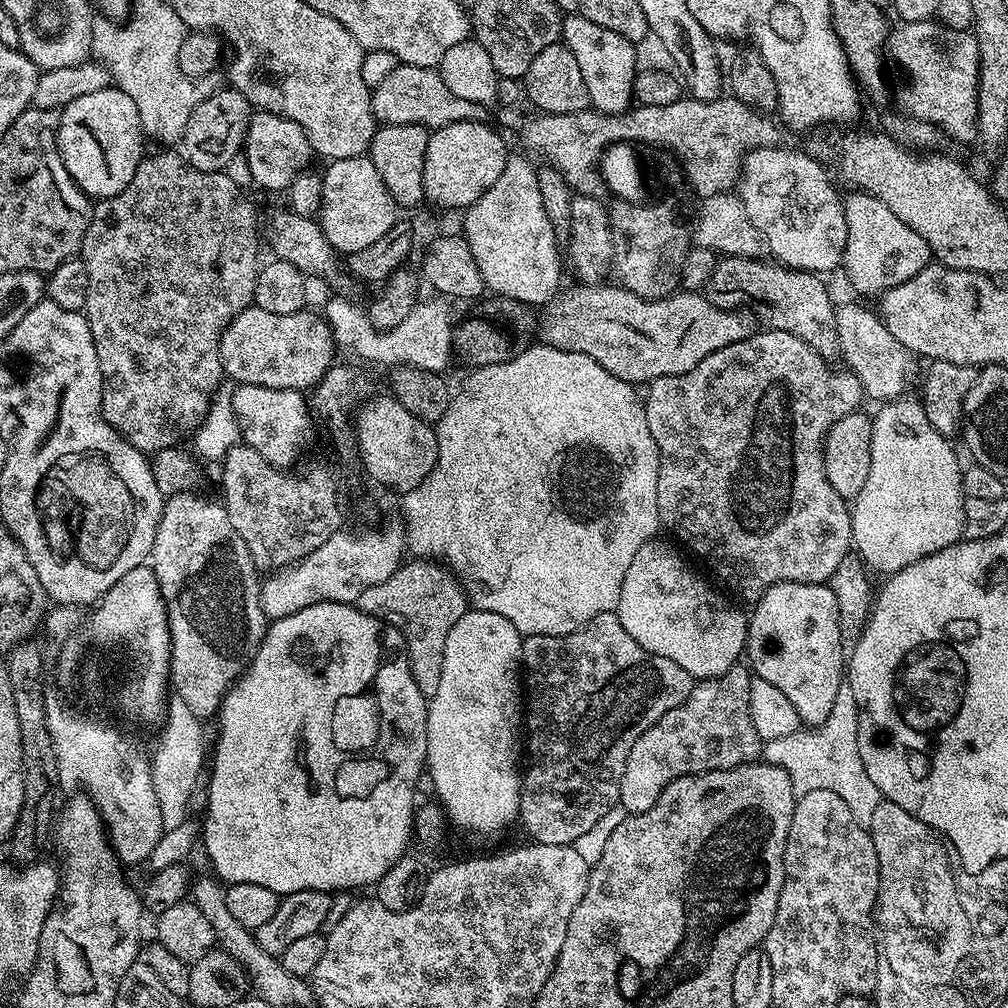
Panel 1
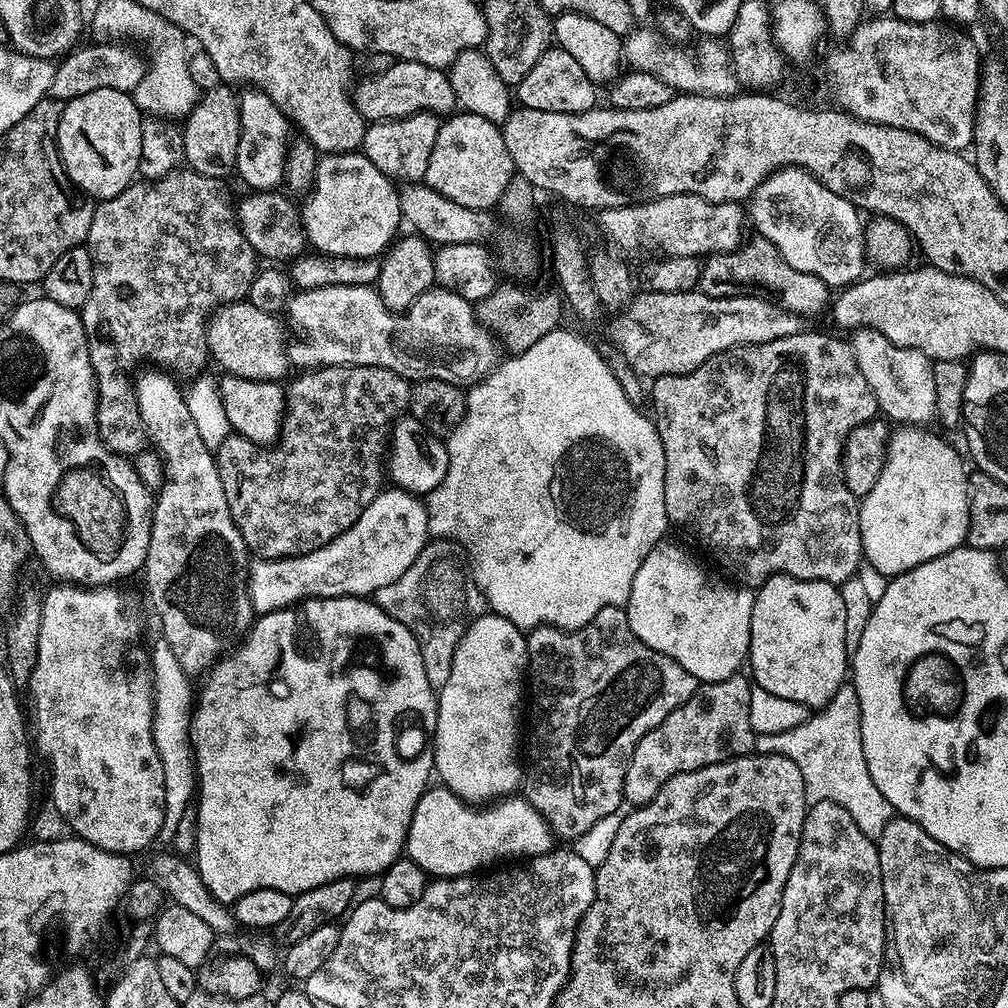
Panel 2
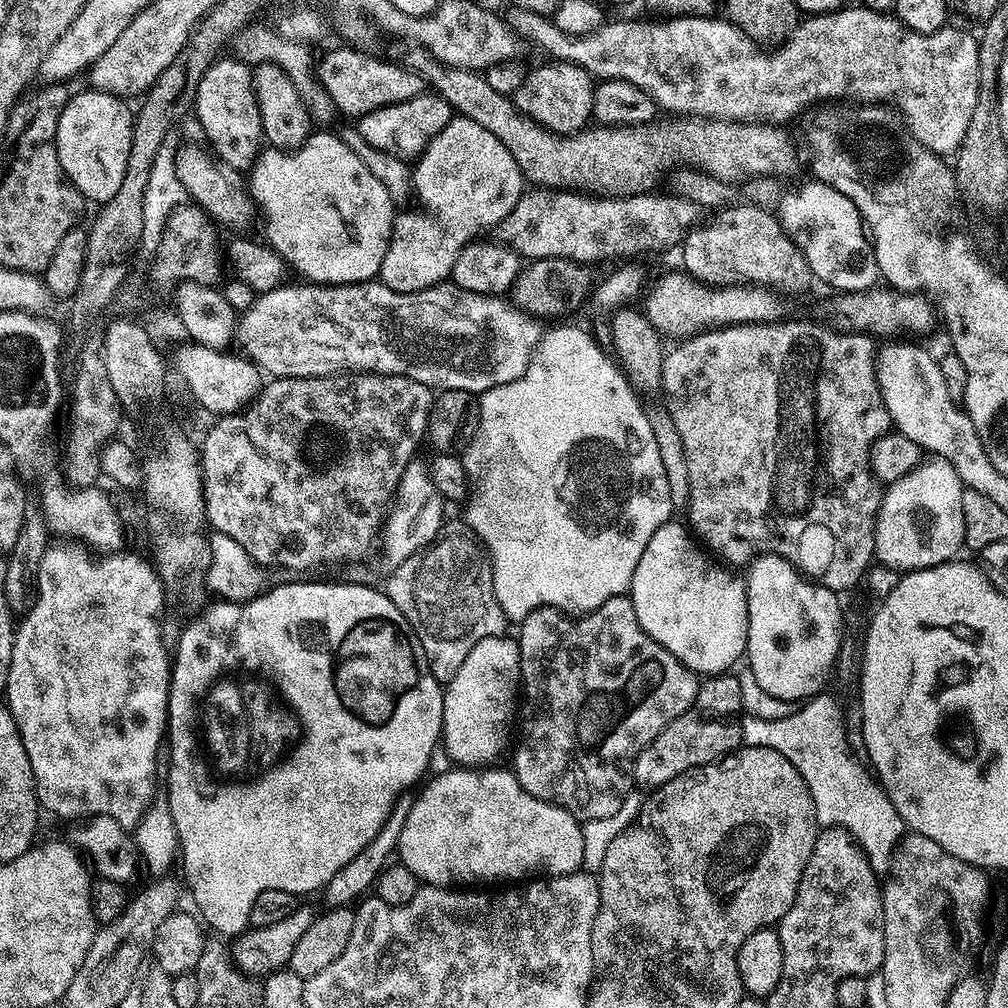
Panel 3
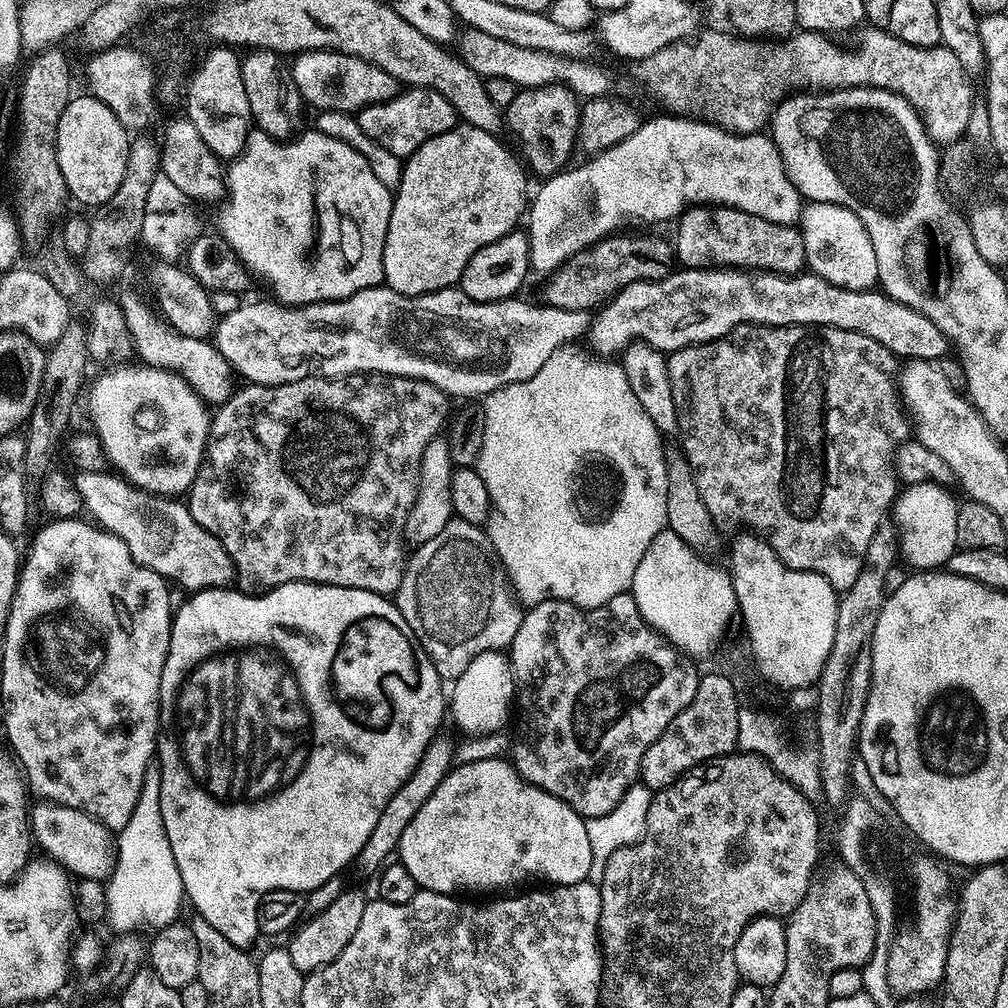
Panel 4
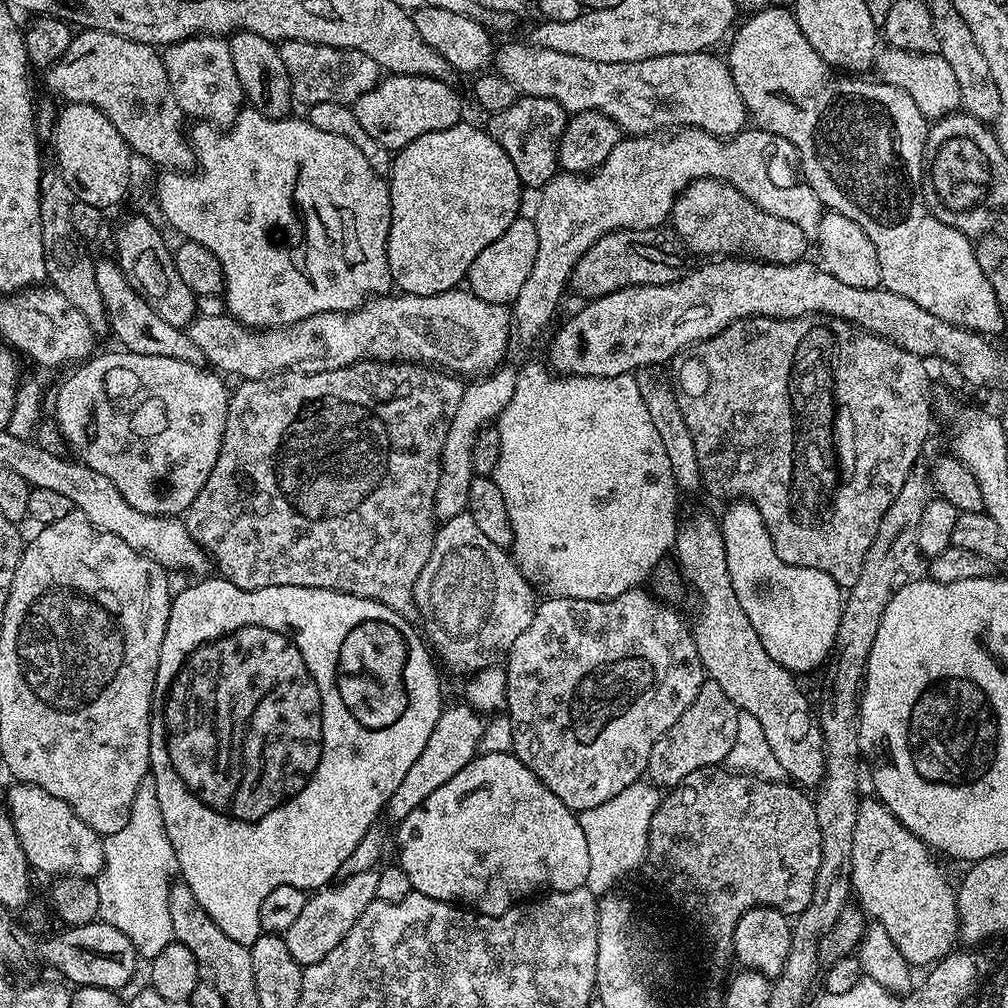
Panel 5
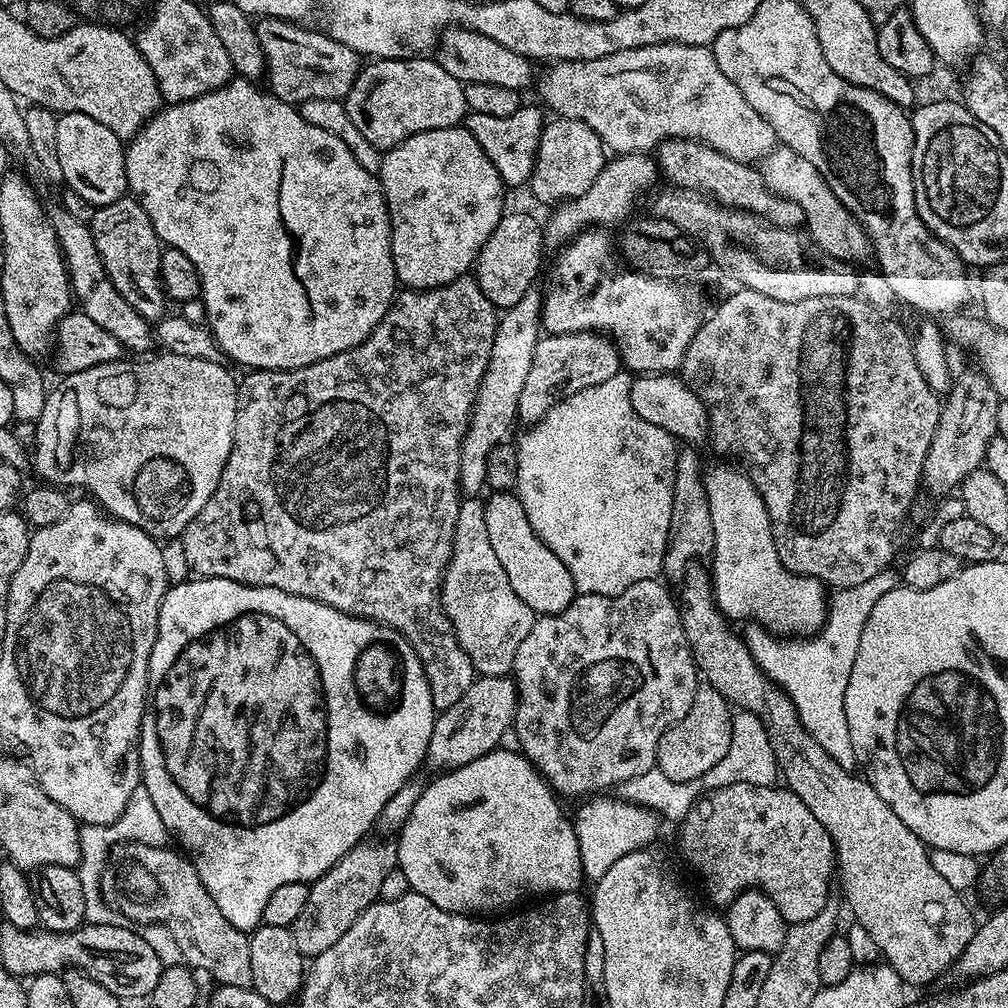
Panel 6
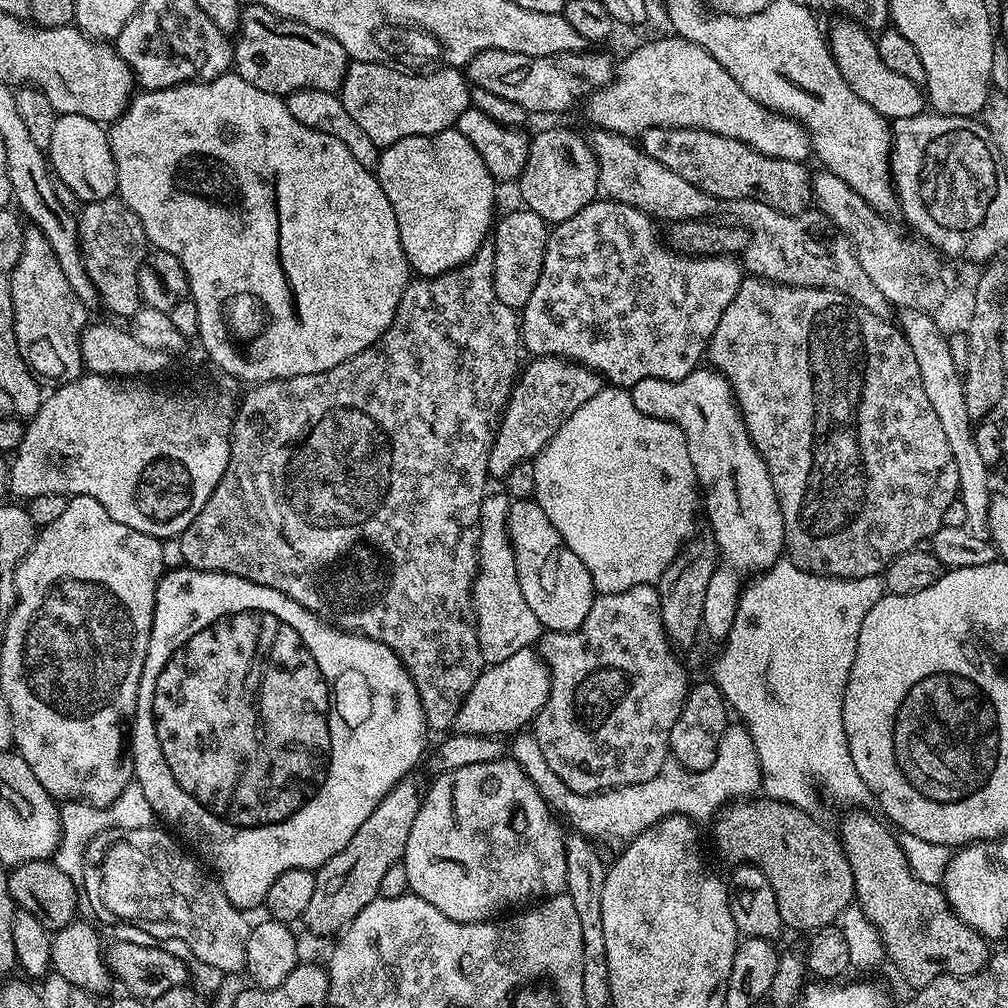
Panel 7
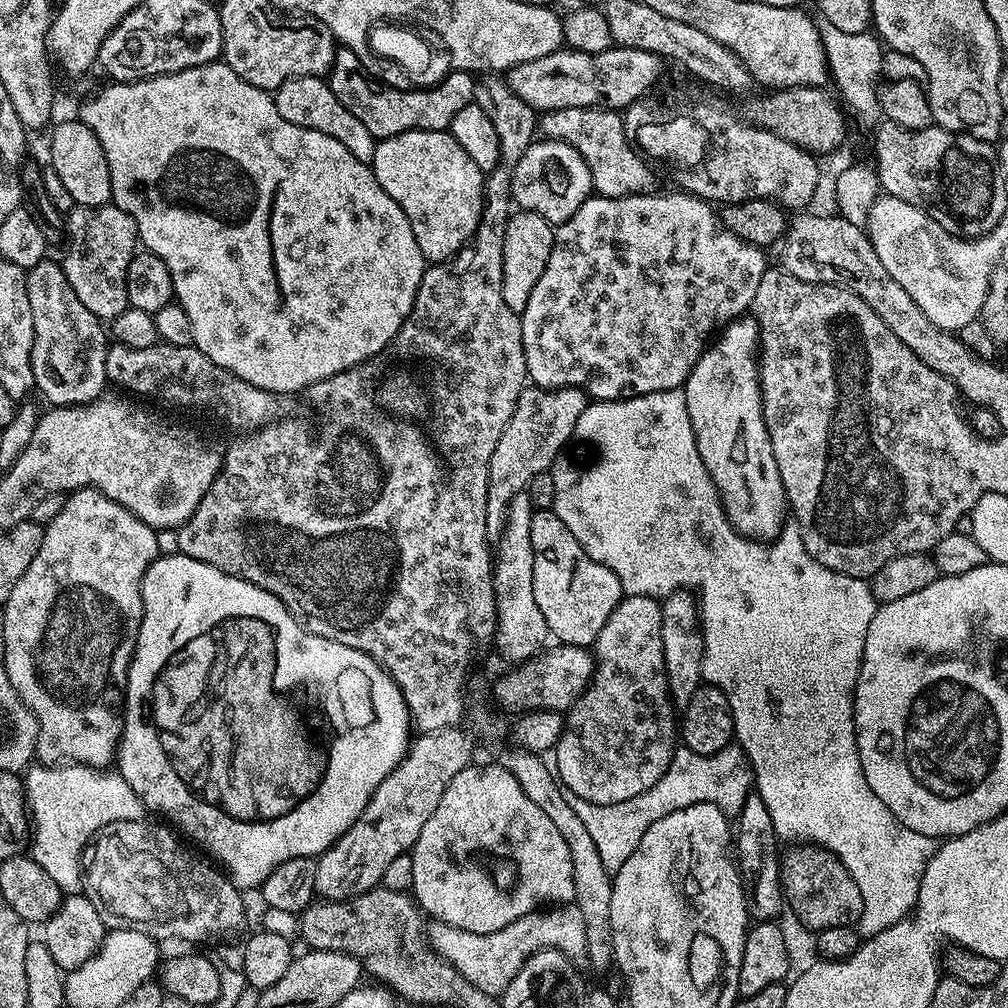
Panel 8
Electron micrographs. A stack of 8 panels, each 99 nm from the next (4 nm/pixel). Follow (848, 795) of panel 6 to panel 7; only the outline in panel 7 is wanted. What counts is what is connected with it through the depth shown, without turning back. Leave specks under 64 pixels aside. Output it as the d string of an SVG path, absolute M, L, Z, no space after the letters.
M864 810L850 813L840 829L842 843L854 874L855 903L880 931L887 959L896 963L912 990L924 988L939 976L978 974L990 959L989 941L958 918L944 897L943 887L922 882L912 873L897 833L879 815L860 811Z

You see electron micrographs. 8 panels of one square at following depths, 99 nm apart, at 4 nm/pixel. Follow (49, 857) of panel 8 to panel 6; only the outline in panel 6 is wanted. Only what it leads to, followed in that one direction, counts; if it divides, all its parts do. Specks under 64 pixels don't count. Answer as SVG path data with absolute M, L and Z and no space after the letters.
M142 786L130 794L130 802L126 802L126 810L122 818L118 818L112 824L98 826L97 824L85 824L80 829L80 862L78 871L82 882L82 894L86 898L86 910L89 914L95 914L99 908L105 907L104 897L100 890L100 879L104 868L108 864L108 853L118 844L149 844L150 846L165 847L169 843L170 833L162 822L154 802L150 798L150 790Z

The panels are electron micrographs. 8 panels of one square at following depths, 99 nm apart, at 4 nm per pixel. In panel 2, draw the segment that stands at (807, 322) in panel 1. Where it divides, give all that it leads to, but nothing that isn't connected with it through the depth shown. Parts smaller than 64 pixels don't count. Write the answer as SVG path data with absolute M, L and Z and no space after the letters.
M759 234L753 235L753 237L753 240L745 239L740 247L733 249L732 252L714 252L708 256L700 269L699 291L706 293L707 296L763 296L771 298L786 310L797 312L806 318L811 317L810 314L814 312L820 312L823 308L825 311L829 307L830 288L824 284L822 278L794 269L775 248L774 243L768 241L766 237Z

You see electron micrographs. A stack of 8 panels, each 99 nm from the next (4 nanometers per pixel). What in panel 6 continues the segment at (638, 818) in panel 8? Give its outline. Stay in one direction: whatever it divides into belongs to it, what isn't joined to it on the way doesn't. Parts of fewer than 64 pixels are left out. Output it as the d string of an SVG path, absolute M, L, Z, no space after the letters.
M740 710L732 718L732 745L726 758L722 758L722 762L718 762L718 766L714 766L714 770L707 772L700 781L674 782L670 778L666 778L666 774L662 774L660 768L654 767L646 770L646 774L638 774L638 778L630 778L625 784L619 785L618 792L624 800L632 804L651 808L665 821L668 819L679 822L700 799L702 795L700 787L704 787L704 790L711 790L731 784L773 786L777 780L778 765L772 749L772 742L768 738L768 729L753 712Z

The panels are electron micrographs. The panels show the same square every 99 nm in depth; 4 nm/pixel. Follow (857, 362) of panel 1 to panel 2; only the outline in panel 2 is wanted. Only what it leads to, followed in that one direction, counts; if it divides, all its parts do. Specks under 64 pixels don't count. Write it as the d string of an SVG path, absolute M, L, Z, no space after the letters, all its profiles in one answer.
M869 328L855 329L853 336L856 337L851 337L850 343L858 358L858 370L862 370L862 378L866 378L866 386L874 394L877 409L889 421L897 420L895 423L900 426L931 425L931 420L937 419L933 361L926 354L898 346Z

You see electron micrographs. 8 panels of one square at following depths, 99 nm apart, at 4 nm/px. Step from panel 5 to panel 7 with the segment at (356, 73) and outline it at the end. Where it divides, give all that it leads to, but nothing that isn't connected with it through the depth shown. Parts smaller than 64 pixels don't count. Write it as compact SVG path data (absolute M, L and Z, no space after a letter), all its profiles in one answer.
M249 3L240 13L240 30L234 40L234 71L236 75L246 78L250 86L258 86L258 90L266 90L266 94L288 97L292 92L306 90L326 90L336 92L348 69L350 57L342 50L339 42L334 42L330 34L322 34L322 30L314 30L296 20L285 20L275 16L270 10Z

